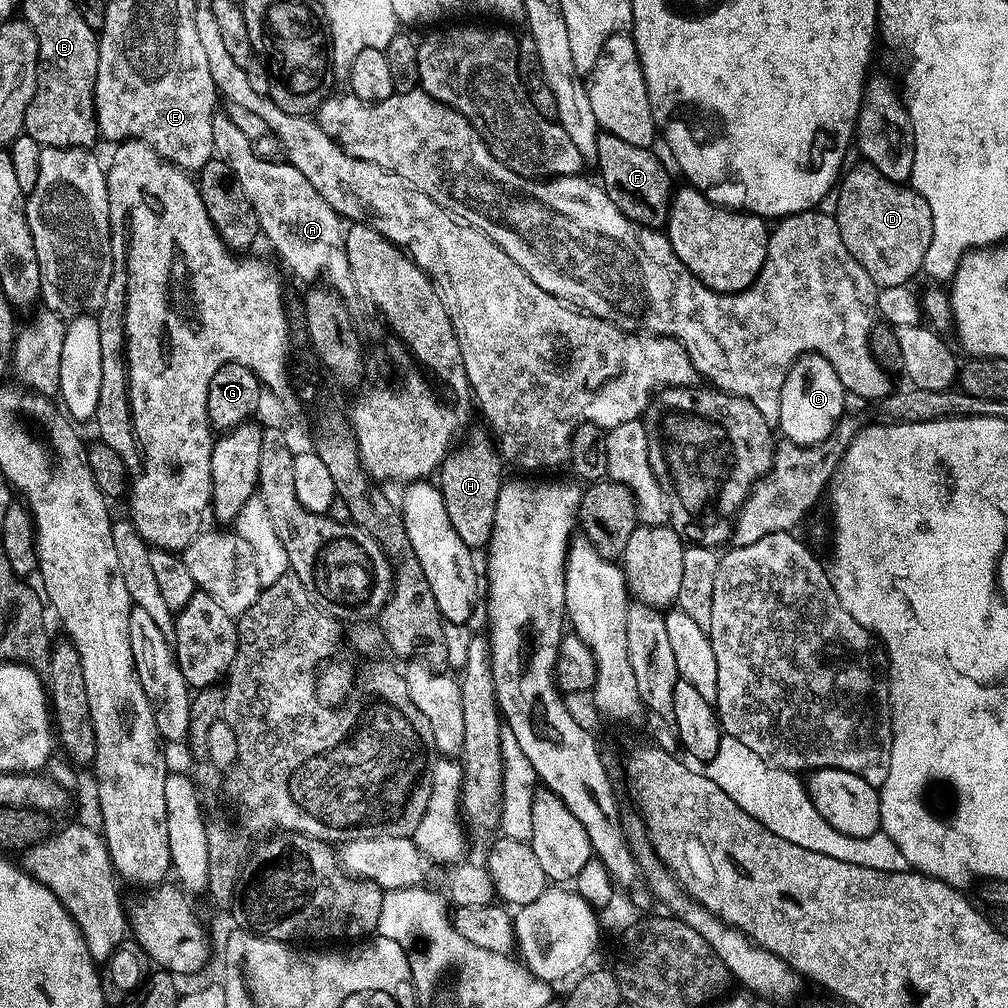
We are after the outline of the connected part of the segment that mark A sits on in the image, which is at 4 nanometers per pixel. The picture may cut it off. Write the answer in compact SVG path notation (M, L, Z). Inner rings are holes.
M217 114L214 117L214 146L216 147L215 155L228 161L250 206L254 206L263 239L266 238L272 243L273 250L284 259L285 266L300 280L316 282L319 281L316 279L321 276L324 279L321 281L335 290L343 300L355 301L357 294L348 261L345 225L342 223L341 216L330 206L330 202L326 202L326 198L322 198L322 194L318 194L318 190L310 186L309 180L302 175L302 170L298 170L290 163L280 160L263 160L258 154L254 154L252 143L248 141L246 134L242 134L242 130L238 130L234 122L230 122L227 114Z

